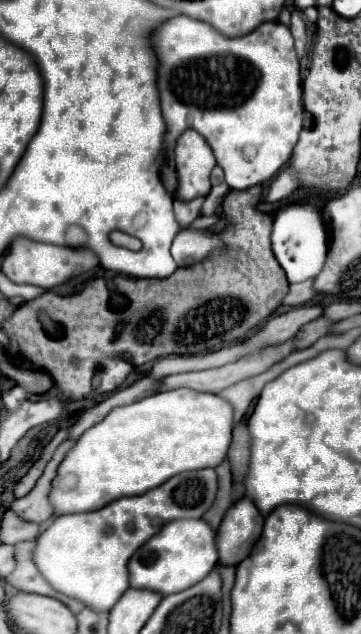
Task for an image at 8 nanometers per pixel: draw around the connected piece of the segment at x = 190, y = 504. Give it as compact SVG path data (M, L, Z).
M196 469L178 473L160 487L138 495L112 501L108 507L92 513L56 517L54 523L38 535L32 561L42 577L62 595L84 603L92 611L110 611L128 589L128 557L156 535L162 525L176 519L200 519L214 503L218 485L214 469Z

